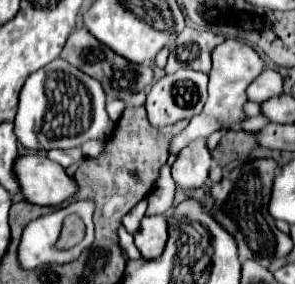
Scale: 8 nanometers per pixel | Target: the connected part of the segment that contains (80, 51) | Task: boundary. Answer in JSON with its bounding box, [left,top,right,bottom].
[60,27,152,99]

